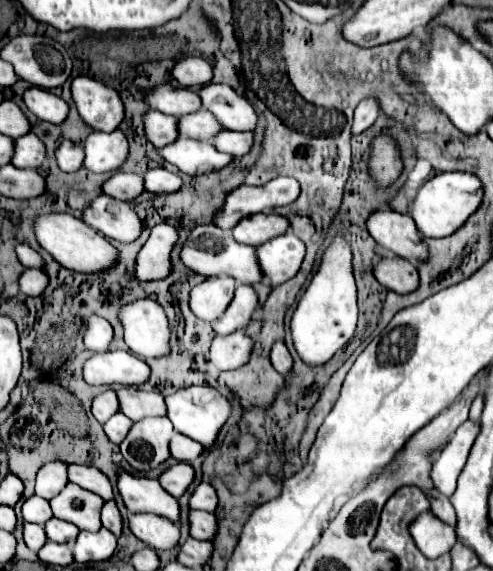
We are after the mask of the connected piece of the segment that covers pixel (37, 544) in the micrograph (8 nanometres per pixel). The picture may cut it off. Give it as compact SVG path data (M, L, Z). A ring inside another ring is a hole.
M24 523L24 541L32 551L40 551L40 547L44 547L44 543L48 541L44 527L42 525L34 525L34 523Z

